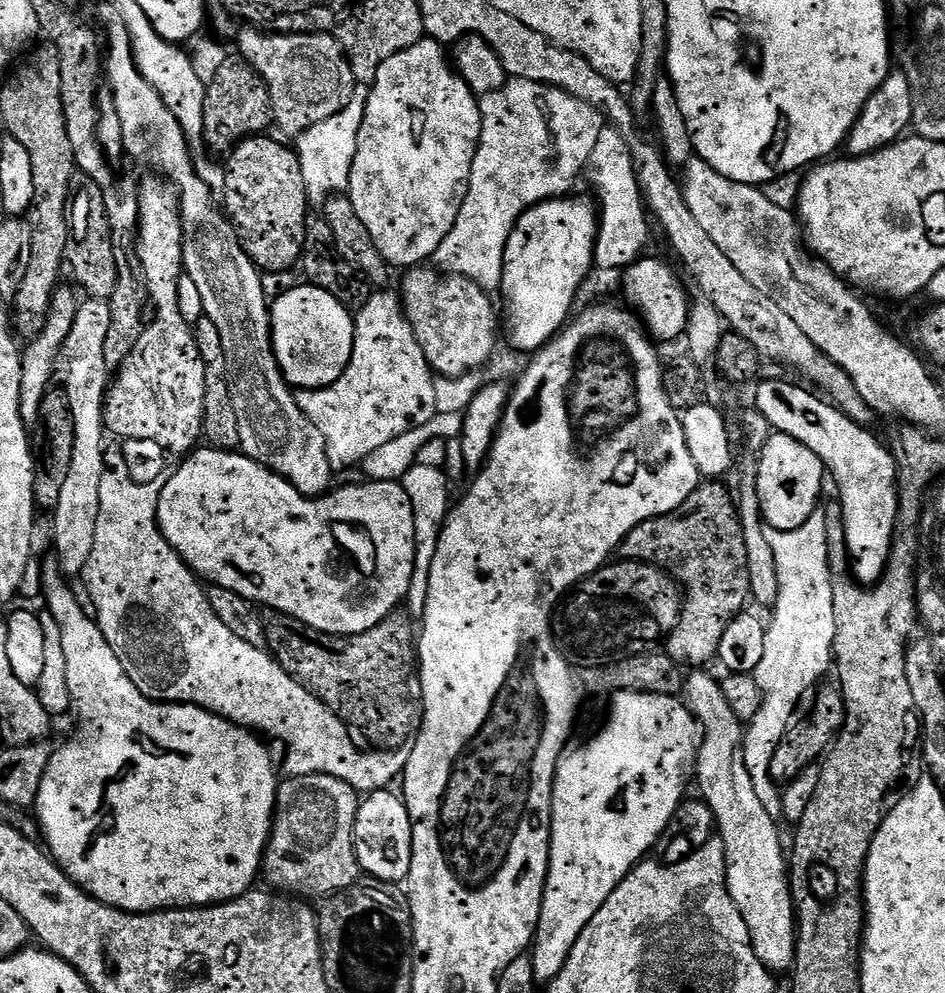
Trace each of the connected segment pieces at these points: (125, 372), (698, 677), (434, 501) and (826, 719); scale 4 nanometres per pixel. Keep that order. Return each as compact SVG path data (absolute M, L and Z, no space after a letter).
M149 176L137 189L139 202L139 234L136 239L136 253L142 266L144 289L155 309L155 317L149 321L144 332L131 350L131 354L115 376L105 393L104 426L109 435L120 437L121 441L132 439L152 440L169 455L182 458L189 455L201 441L205 414L205 364L198 352L193 327L182 317L178 305L178 282L184 274L182 244L184 231L181 228L179 195L157 177Z
M696 670L684 681L682 699L688 705L693 717L704 727L704 741L699 741L694 761L694 780L700 783L699 795L708 803L716 819L716 832L724 844L724 853L728 863L728 893L746 922L754 954L772 974L787 973L796 963L796 913L792 903L792 890L788 882L790 871L786 859L786 848L780 845L780 832L776 829L777 817L767 812L765 799L758 796L751 781L750 771L744 761L745 725L730 710L726 702L721 681L707 676L707 671Z
M457 439L450 440L447 444L448 462L444 470L436 467L418 467L415 465L405 473L400 481L403 489L406 490L407 497L410 499L411 509L414 510L414 574L411 575L410 590L406 597L407 613L414 618L423 617L425 612L426 598L429 596L430 567L433 566L441 530L450 511L452 497L450 498L448 480L445 474L447 473L452 478L458 477L461 473L463 474L464 470L460 463L460 454L460 442Z
M821 683L803 701L802 711L782 736L781 744L774 751L774 758L770 759L769 778L777 786L794 782L802 770L813 767L827 753L844 727L844 696L840 693L839 683L826 683Z

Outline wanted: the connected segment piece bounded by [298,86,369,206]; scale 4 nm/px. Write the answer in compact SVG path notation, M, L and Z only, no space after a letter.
M353 87L352 96L342 111L326 118L326 122L313 128L311 132L304 133L304 145L298 148L298 155L302 166L302 178L306 182L309 205L323 205L329 196L343 193L347 189L354 166L354 154L358 150L358 130L362 130L368 94L367 87Z

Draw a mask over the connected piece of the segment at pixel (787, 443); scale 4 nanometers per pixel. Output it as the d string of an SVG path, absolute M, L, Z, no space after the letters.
M781 432L772 434L758 453L757 494L764 524L779 531L792 531L802 526L818 509L816 499L824 480L826 484L826 469L814 450L806 450L802 442Z

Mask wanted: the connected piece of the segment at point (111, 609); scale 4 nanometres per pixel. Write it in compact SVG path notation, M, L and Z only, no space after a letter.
M120 450L105 451L104 462L106 467L100 487L94 550L90 550L82 581L92 599L94 619L106 642L110 642L110 650L118 654L118 662L122 662L122 670L126 670L130 682L134 682L134 686L138 686L138 690L151 700L166 704L193 704L229 720L231 724L281 740L285 744L284 768L288 776L333 776L345 780L357 794L387 789L391 785L388 783L401 775L405 757L396 750L360 752L361 745L354 739L348 725L340 721L313 692L303 688L295 676L277 664L264 648L242 642L230 626L225 626L218 614L210 610L205 585L168 545L160 532L160 525L156 523L161 481L156 480L149 485L132 482Z

